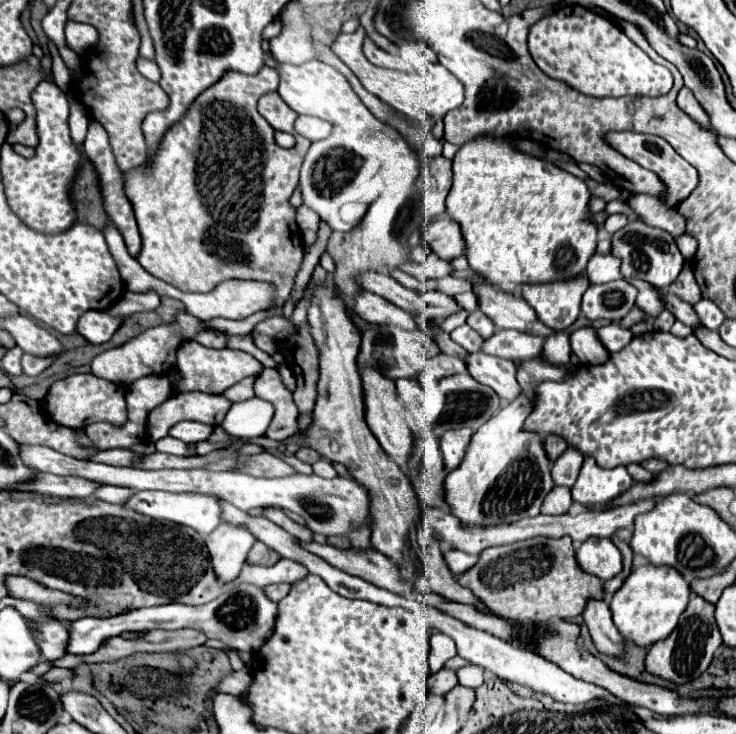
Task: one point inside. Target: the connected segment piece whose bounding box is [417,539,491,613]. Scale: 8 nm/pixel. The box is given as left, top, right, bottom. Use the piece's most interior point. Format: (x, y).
(435, 576)

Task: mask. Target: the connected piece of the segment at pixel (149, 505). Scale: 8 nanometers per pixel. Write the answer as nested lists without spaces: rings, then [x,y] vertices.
[[[135,491],[127,501],[125,507],[153,517],[153,519],[167,519],[173,523],[189,525],[199,533],[211,533],[221,523],[221,505],[219,499],[213,495],[201,493],[167,493],[167,491]]]

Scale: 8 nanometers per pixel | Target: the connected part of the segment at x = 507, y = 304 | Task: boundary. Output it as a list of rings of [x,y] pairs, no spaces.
[[[473,277],[469,279],[469,283],[477,291],[479,311],[483,311],[497,329],[517,329],[541,337],[549,337],[551,333],[555,333],[553,329],[537,321],[537,315],[521,295],[501,293],[499,289],[485,283],[481,277]]]

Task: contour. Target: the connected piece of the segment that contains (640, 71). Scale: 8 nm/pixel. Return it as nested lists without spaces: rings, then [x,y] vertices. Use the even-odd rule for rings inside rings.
[[[559,7],[545,19],[539,19],[529,31],[531,57],[543,73],[565,81],[589,97],[659,97],[673,87],[673,75],[641,51],[613,21],[585,7]]]

